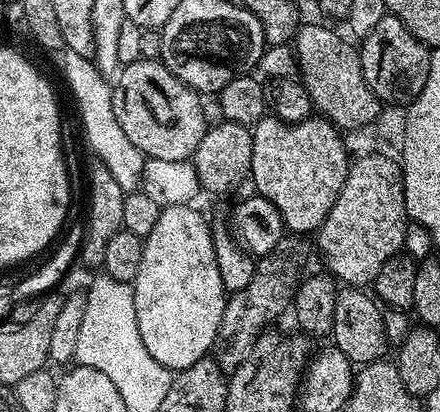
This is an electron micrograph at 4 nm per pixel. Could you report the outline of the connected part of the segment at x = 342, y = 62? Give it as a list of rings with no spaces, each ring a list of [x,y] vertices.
[[[302,24],[295,38],[295,45],[299,50],[299,67],[302,72],[305,71],[303,84],[313,98],[313,108],[342,131],[369,125],[376,119],[377,112],[383,109],[383,105],[373,94],[371,87],[367,87],[367,79],[363,79],[363,58],[358,46],[344,41],[335,30],[328,29],[333,27],[325,25]]]

